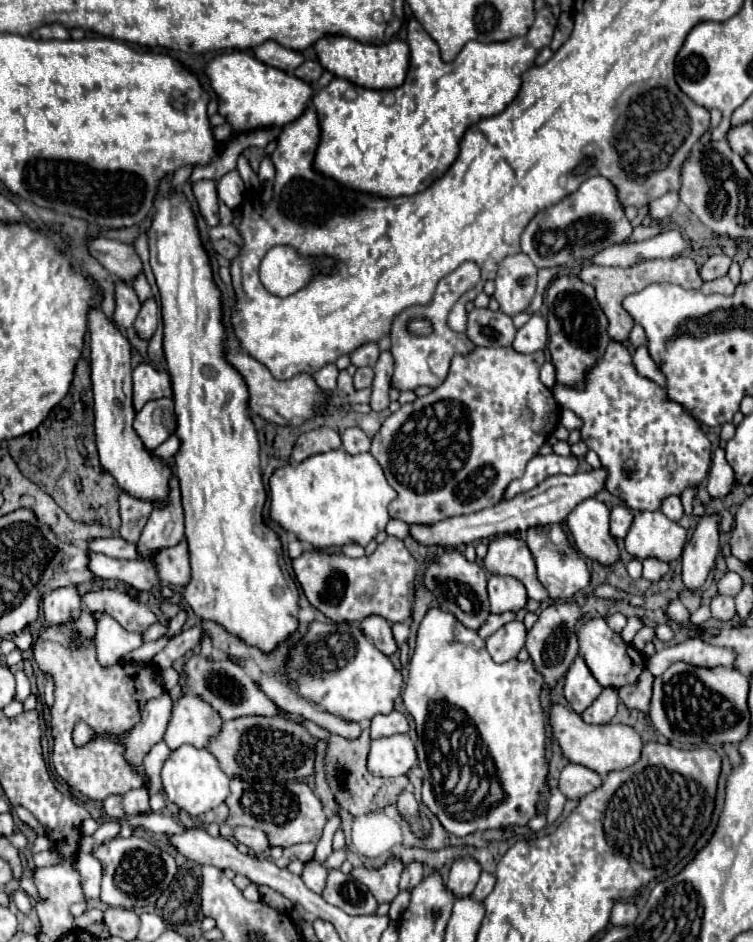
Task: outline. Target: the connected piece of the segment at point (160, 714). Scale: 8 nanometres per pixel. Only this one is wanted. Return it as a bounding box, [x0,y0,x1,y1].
[116,695,172,783]

